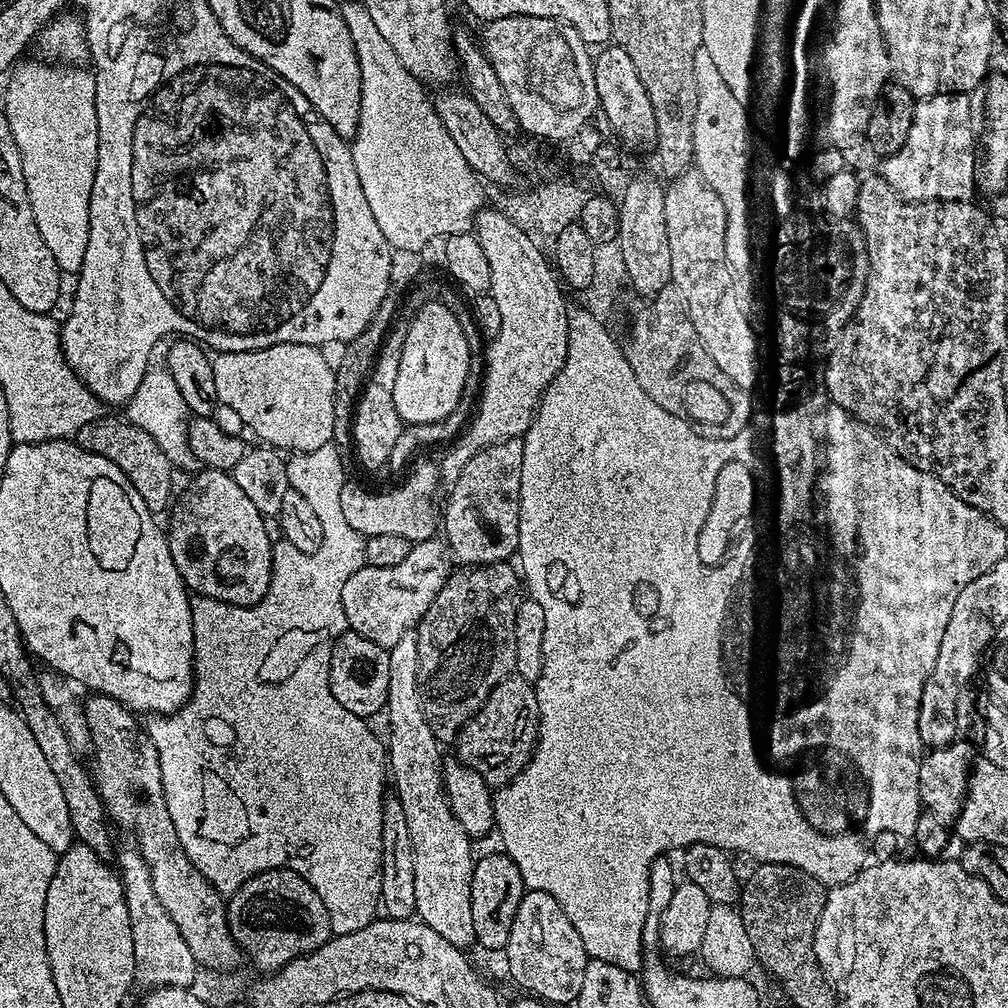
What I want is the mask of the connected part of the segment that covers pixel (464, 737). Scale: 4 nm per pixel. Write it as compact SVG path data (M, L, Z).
M507 676L486 698L486 702L460 729L454 741L460 763L474 769L493 789L509 784L528 765L540 734L540 711L533 681Z

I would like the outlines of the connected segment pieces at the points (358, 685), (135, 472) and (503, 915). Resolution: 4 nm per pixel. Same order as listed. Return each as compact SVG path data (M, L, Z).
M345 631L332 648L330 662L330 686L334 698L350 710L350 714L373 718L385 711L390 686L390 658L388 649L362 638L357 632Z
M102 414L94 422L86 422L86 426L82 426L82 430L76 432L74 439L86 450L94 454L102 454L102 458L110 458L110 462L114 462L114 466L118 466L118 470L122 470L122 474L130 478L134 490L142 494L142 502L146 502L146 506L154 514L169 511L174 500L174 492L172 496L174 464L160 449L158 442L154 442L154 438L146 434L146 430L142 430L127 418L119 420L116 416Z
M488 852L473 863L470 914L474 914L474 934L479 947L489 948L492 952L507 949L510 926L514 926L514 914L518 914L525 891L522 874L518 874L518 866L514 866L507 852Z

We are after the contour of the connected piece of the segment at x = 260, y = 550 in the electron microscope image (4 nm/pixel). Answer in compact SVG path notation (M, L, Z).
M205 467L200 471L204 472L198 473L189 482L188 489L181 496L179 493L178 499L171 505L166 523L170 558L174 558L174 566L178 566L178 574L184 579L189 593L238 606L258 604L267 594L272 577L274 542L266 534L265 516L255 508L250 498L246 498L246 493L225 469Z

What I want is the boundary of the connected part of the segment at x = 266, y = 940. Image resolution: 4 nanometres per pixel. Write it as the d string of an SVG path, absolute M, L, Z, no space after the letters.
M289 868L266 870L254 878L250 878L227 901L226 911L230 934L240 945L243 955L247 959L248 956L252 959L253 966L260 971L260 974L274 973L294 958L318 950L334 935L330 926L330 914L326 910L322 898L318 898L318 894L312 889L310 882L306 882L306 878L302 878Z

